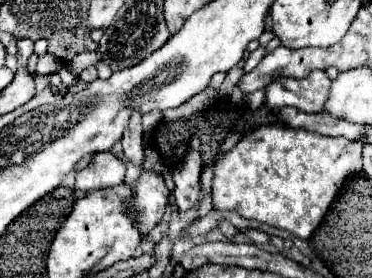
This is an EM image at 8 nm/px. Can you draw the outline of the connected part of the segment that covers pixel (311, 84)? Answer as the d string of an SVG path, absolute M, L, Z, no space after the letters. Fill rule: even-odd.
M312 71L306 79L276 77L264 87L268 107L296 107L304 113L318 113L328 97L328 89L330 77L324 71Z

